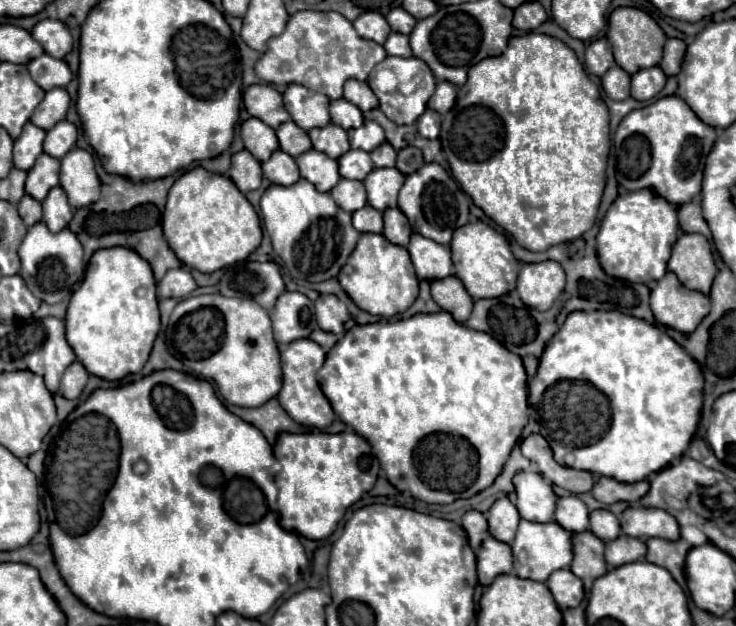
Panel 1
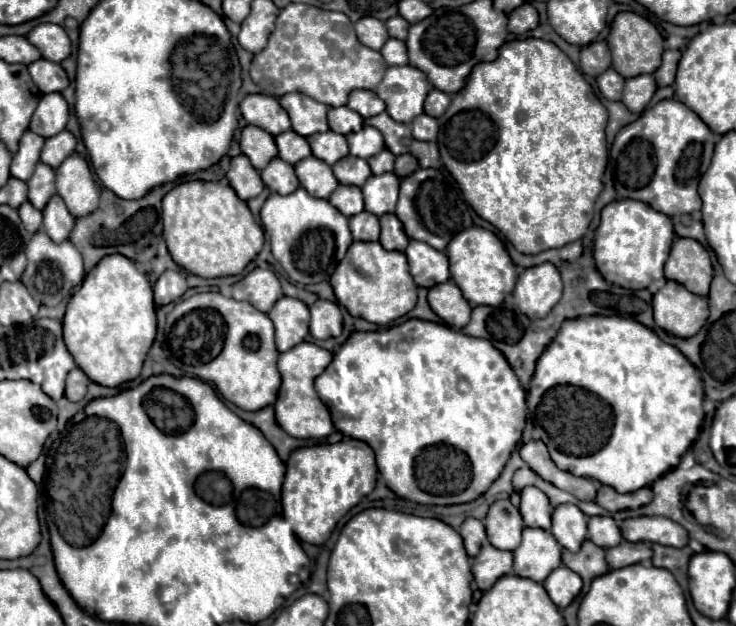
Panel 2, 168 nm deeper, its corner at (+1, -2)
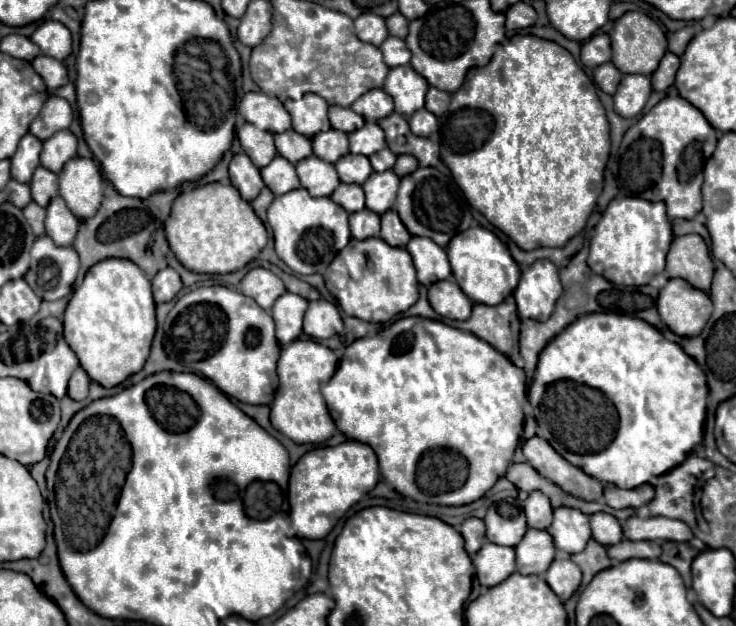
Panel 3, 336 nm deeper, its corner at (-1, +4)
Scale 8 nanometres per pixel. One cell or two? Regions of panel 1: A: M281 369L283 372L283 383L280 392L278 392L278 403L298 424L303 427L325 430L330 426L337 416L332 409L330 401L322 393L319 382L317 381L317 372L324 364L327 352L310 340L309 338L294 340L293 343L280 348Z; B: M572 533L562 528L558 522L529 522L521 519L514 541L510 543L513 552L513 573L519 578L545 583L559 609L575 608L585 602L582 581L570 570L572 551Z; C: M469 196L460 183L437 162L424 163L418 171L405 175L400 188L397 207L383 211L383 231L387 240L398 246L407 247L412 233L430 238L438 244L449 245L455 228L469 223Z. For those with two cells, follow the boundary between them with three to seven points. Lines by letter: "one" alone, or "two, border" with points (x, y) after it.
A: one
B: two, border (568, 568), (562, 567), (555, 570), (545, 582)
C: two, border (397, 206), (405, 216), (413, 232)

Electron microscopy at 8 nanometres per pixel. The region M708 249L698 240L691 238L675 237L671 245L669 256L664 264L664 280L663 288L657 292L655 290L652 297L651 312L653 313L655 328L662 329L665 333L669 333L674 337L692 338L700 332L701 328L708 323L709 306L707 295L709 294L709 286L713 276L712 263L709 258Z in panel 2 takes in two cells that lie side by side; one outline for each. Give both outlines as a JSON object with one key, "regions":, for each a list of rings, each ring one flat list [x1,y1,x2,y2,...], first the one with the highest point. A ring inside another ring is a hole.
{"regions":[[[675,237,664,264,664,280,679,282,692,294,706,297,714,277,709,257,698,240]],[[665,281,661,285,665,286,659,292,655,290,652,297,651,312,655,328,662,329,674,337,692,338,708,323,710,311,707,297,692,294,679,282]]]}

